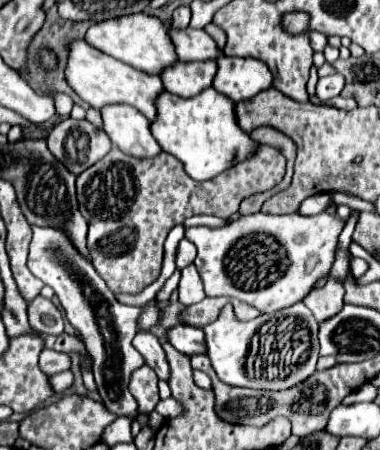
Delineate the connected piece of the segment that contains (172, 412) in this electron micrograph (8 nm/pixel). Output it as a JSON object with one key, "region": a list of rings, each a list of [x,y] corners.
{"region":[[[169,397],[169,399],[161,399],[159,403],[157,403],[157,407],[155,407],[155,411],[159,413],[159,415],[163,415],[165,419],[169,419],[169,417],[177,417],[177,415],[181,415],[181,405],[173,399],[173,397]]]}

